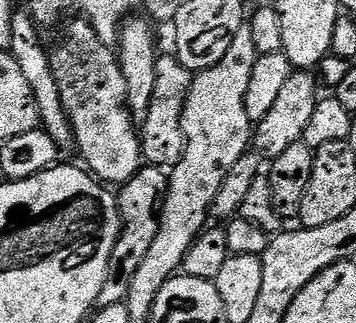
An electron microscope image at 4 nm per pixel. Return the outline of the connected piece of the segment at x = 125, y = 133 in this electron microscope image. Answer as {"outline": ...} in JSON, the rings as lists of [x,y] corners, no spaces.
{"outline":[[[86,18],[72,20],[64,32],[64,41],[49,51],[50,66],[54,70],[54,78],[58,82],[58,90],[62,94],[62,104],[76,131],[78,152],[84,155],[83,163],[87,171],[105,185],[122,186],[142,167],[142,153],[137,125],[133,123],[131,110],[128,109],[127,84],[120,69],[117,53],[94,30],[94,26]]]}

